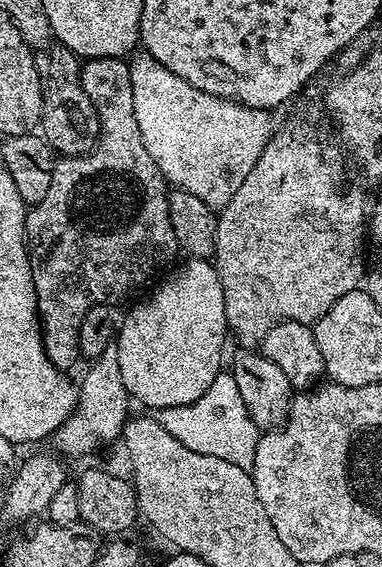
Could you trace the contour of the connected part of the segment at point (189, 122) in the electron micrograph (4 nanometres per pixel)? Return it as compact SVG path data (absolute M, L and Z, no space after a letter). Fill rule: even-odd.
M138 55L129 65L132 110L136 110L136 126L140 126L144 150L152 154L152 162L156 162L167 185L179 192L196 194L200 202L220 210L240 182L248 178L260 154L264 154L264 146L268 146L272 135L271 113L196 90L196 86L184 82L152 57Z

